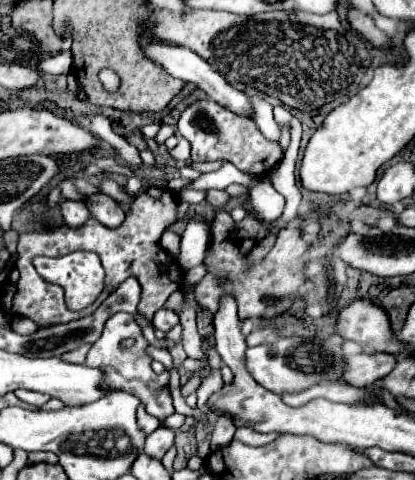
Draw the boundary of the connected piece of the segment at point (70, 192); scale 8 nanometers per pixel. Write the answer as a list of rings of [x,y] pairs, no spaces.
[[[63,180],[59,187],[64,198],[74,201],[80,201],[82,198],[83,202],[86,201],[86,197],[84,195],[81,197],[81,194],[77,192],[74,183],[71,180]]]

